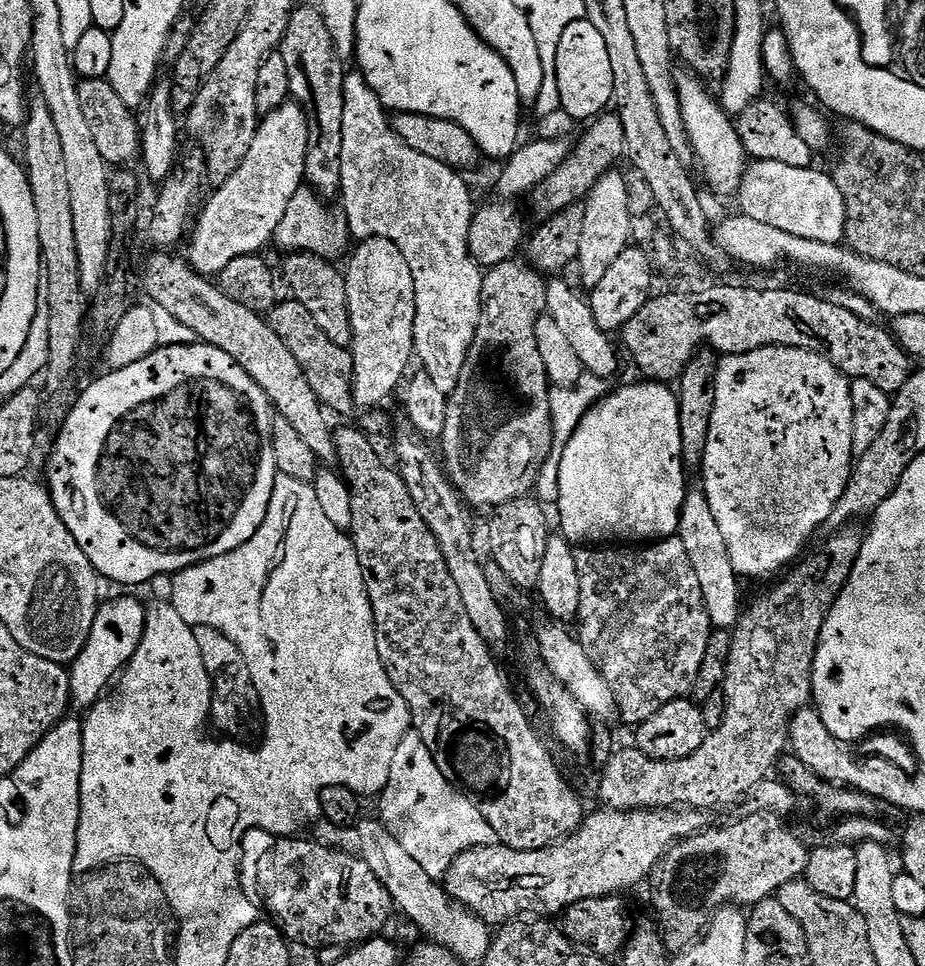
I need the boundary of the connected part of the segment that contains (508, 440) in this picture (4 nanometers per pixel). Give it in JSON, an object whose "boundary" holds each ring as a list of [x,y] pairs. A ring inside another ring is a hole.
{"boundary":[[[520,258],[507,260],[484,272],[478,330],[458,386],[448,396],[446,426],[438,441],[439,447],[444,447],[442,462],[449,479],[473,509],[494,510],[499,504],[527,497],[535,489],[536,477],[554,450],[553,389],[548,383],[536,337],[538,318],[548,311],[547,289],[545,273],[536,271]]]}

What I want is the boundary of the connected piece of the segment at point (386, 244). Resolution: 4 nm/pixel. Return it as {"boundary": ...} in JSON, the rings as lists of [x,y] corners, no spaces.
{"boundary":[[[381,236],[359,241],[347,260],[344,281],[352,322],[352,398],[357,409],[376,410],[396,387],[399,389],[405,383],[404,371],[414,360],[414,274],[402,256],[402,250]]]}

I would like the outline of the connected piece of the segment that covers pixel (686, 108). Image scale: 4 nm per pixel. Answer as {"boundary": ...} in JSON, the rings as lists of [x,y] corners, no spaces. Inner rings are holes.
{"boundary":[[[680,74],[676,77],[678,102],[682,106],[682,118],[686,122],[688,142],[696,158],[704,167],[708,184],[720,196],[735,197],[739,193],[744,176],[748,172],[750,157],[738,133],[736,125],[715,95],[708,93],[709,85],[695,74]]]}

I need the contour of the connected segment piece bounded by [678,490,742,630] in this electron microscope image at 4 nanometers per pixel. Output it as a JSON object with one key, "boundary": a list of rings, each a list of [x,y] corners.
{"boundary":[[[703,490],[685,491],[684,505],[680,511],[678,535],[682,546],[686,546],[686,554],[690,554],[690,566],[694,566],[694,574],[698,577],[698,586],[702,586],[706,610],[713,629],[735,629],[742,615],[742,603],[740,604],[742,580],[736,575],[734,565],[730,562],[730,550],[726,550],[722,530],[718,530],[718,521],[714,518],[714,510],[710,510],[710,502]]]}

